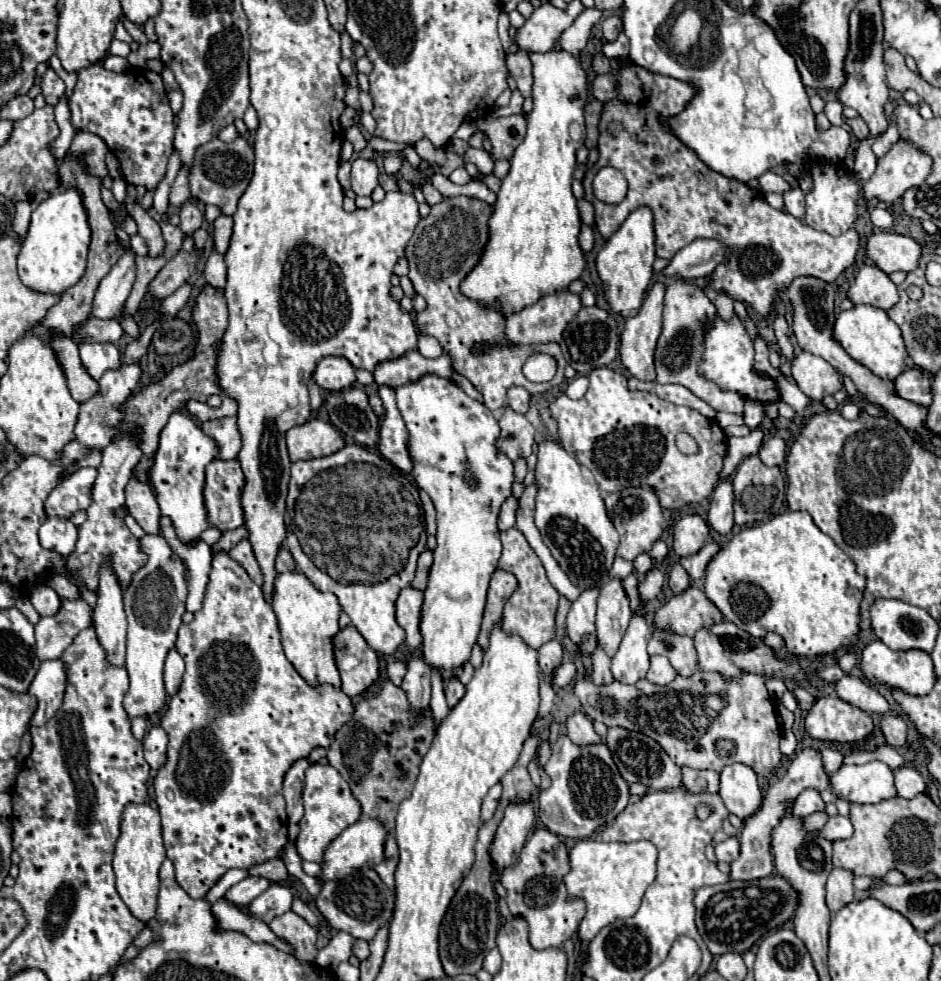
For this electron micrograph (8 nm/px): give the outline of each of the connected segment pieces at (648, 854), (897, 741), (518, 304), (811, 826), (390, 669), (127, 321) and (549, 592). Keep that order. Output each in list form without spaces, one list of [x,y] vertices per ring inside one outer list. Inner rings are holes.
[[[579,840],[571,852],[571,872],[565,876],[565,886],[569,896],[583,898],[587,902],[585,920],[581,920],[579,926],[579,938],[581,938],[581,950],[583,956],[587,954],[589,940],[607,924],[615,922],[617,918],[633,916],[639,910],[641,898],[647,890],[647,886],[655,880],[655,866],[657,866],[657,848],[647,842],[595,842],[595,840]]]
[[[887,714],[887,716],[883,716],[879,720],[879,724],[881,724],[881,732],[885,736],[885,742],[889,746],[899,748],[899,746],[905,744],[905,740],[907,740],[907,724],[899,716]]]
[[[549,50],[545,54],[537,54],[537,52],[529,52],[529,58],[531,58],[531,64],[533,64],[533,110],[527,114],[527,134],[525,134],[525,140],[521,142],[521,146],[517,146],[513,158],[511,158],[511,170],[507,174],[507,178],[503,180],[503,186],[497,194],[497,202],[493,206],[493,214],[489,218],[489,242],[487,242],[487,248],[481,256],[481,262],[473,268],[473,272],[461,282],[461,292],[467,296],[467,298],[473,298],[473,300],[479,300],[487,306],[497,306],[503,314],[511,314],[511,312],[519,312],[521,308],[525,306],[531,306],[535,304],[541,296],[545,294],[551,294],[551,292],[557,292],[565,286],[569,286],[573,280],[577,280],[585,268],[585,258],[583,258],[583,250],[579,246],[579,228],[581,228],[581,218],[579,218],[579,210],[577,210],[577,200],[571,192],[571,182],[573,182],[573,170],[577,166],[575,162],[575,152],[583,146],[583,140],[585,140],[585,106],[589,104],[589,98],[591,98],[591,86],[587,82],[587,72],[583,70],[581,66],[581,60],[573,54],[569,54],[567,50]]]
[[[815,812],[815,814],[809,814],[805,820],[805,830],[821,830],[825,826],[825,822],[829,820],[829,816],[825,812]]]
[[[397,660],[389,662],[387,664],[387,674],[389,674],[389,680],[399,686],[401,680],[403,680],[403,676],[405,676],[405,664],[403,662],[397,662]]]
[[[121,308],[121,312],[119,312],[119,316],[121,316],[121,326],[123,326],[123,330],[125,330],[127,334],[131,334],[133,338],[139,338],[139,326],[135,324],[133,316],[123,316],[123,312],[125,312],[125,308]]]
[[[511,528],[501,532],[501,542],[503,542],[503,554],[499,558],[499,568],[513,572],[515,578],[519,580],[519,588],[505,602],[503,628],[511,634],[519,634],[531,648],[541,648],[555,636],[555,612],[559,604],[559,594],[549,584],[541,560],[537,558],[537,554],[533,554],[529,542],[525,542],[521,530]]]

